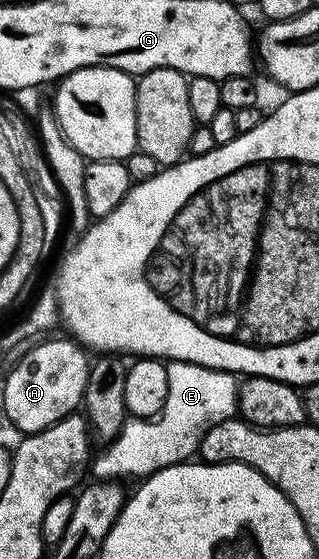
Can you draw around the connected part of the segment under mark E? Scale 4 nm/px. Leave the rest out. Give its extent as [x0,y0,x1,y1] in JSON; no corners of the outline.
[92,362,239,481]

